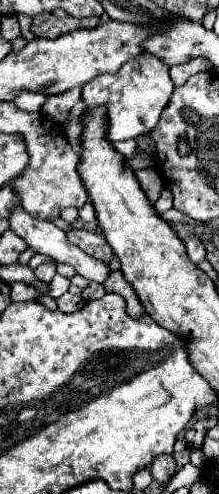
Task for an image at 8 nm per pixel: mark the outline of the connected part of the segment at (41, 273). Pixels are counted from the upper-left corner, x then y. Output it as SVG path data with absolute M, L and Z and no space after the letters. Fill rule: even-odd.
M53 262L41 264L41 266L37 266L33 272L35 272L37 280L41 280L41 282L51 282L51 278L55 276L55 264L53 264Z

